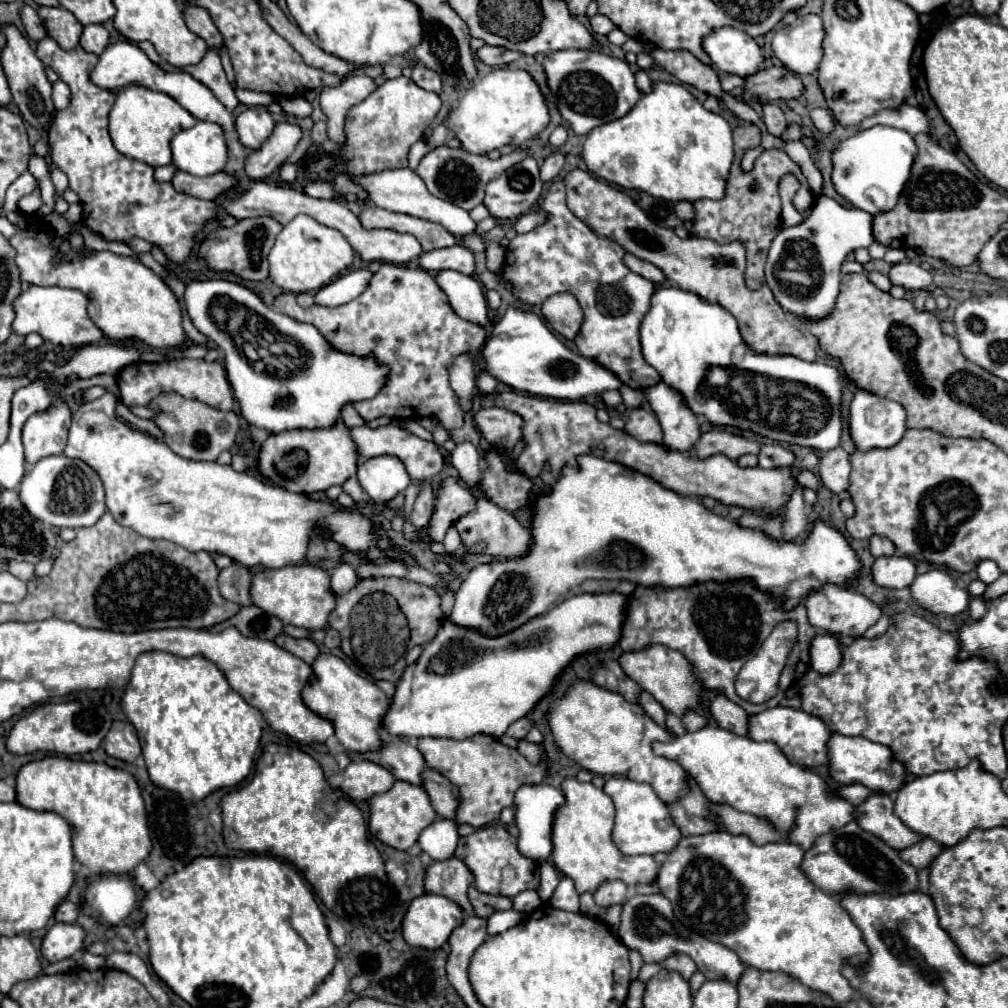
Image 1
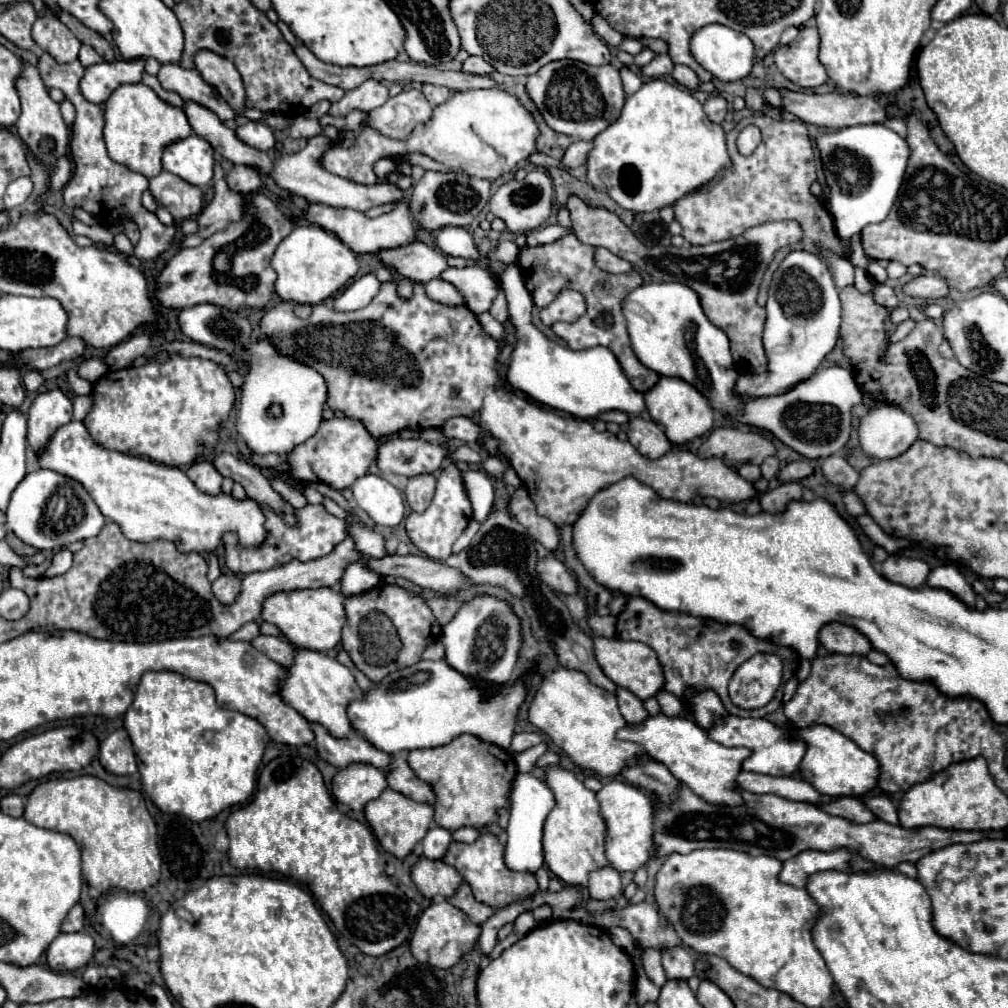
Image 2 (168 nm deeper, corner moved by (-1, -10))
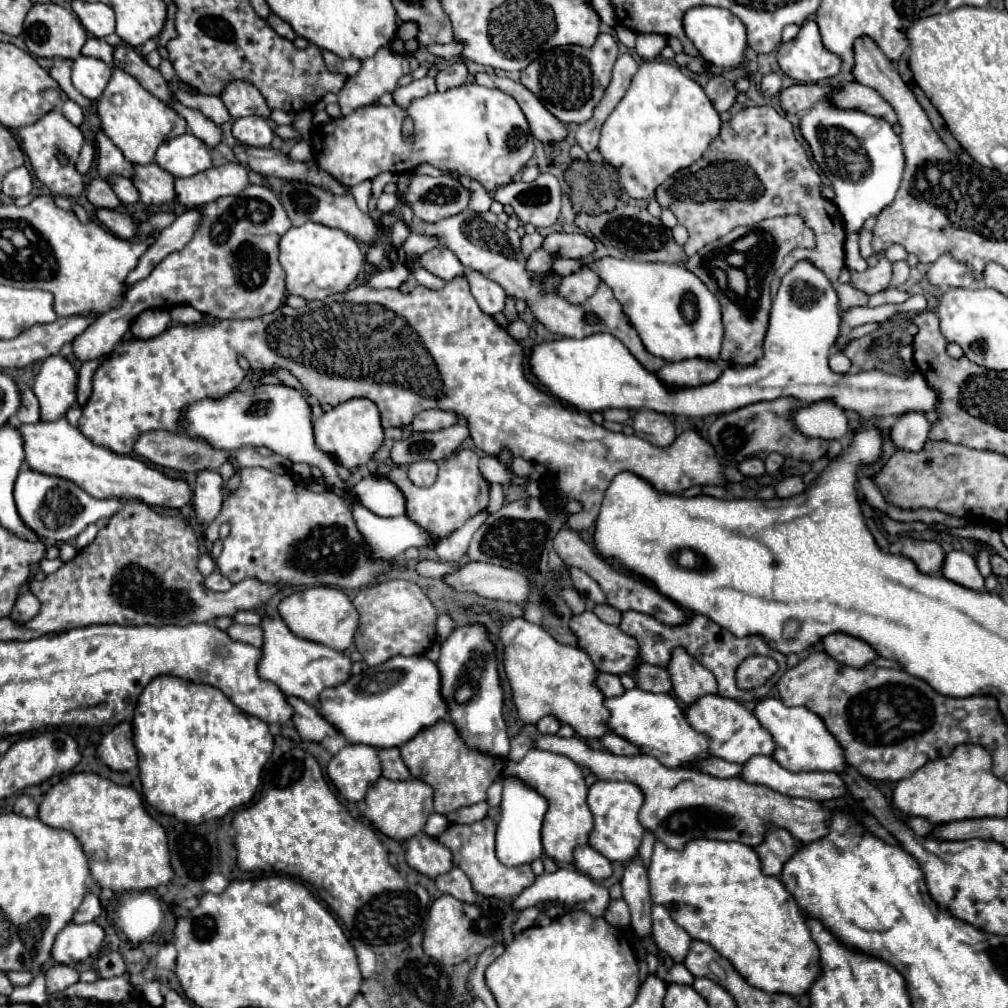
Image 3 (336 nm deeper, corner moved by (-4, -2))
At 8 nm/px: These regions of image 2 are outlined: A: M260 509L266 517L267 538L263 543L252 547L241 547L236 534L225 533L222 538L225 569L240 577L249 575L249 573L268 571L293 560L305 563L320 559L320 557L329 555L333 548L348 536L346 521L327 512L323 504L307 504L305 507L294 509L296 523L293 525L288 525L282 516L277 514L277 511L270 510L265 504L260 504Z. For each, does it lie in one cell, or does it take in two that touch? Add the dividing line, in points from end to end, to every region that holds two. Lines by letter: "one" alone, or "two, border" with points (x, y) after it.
A: one

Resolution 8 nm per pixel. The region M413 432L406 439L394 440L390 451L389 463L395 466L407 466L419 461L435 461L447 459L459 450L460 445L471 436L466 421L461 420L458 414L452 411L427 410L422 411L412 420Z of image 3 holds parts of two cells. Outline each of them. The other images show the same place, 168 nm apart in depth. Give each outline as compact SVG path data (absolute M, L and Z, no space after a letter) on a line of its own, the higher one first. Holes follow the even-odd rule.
M427 410L422 411L412 420L413 432L440 431L461 421L460 416L452 411Z
M464 420L440 431L411 434L406 439L394 440L390 451L390 464L407 466L425 460L439 463L457 452L460 445L471 436L469 426Z

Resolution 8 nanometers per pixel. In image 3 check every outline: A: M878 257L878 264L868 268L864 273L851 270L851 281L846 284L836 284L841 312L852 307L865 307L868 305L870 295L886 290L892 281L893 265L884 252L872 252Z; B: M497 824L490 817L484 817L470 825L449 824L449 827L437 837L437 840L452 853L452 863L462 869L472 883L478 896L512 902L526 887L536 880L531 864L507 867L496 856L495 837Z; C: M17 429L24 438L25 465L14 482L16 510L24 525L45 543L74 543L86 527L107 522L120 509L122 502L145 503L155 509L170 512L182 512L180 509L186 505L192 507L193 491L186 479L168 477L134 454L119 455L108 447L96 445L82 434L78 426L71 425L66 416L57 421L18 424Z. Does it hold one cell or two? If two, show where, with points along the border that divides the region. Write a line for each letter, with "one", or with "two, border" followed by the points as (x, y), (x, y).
A: two, border (848, 282), (864, 290), (869, 295)
B: one
C: two, border (25, 465), (35, 470), (71, 479), (96, 498), (119, 498), (122, 501)

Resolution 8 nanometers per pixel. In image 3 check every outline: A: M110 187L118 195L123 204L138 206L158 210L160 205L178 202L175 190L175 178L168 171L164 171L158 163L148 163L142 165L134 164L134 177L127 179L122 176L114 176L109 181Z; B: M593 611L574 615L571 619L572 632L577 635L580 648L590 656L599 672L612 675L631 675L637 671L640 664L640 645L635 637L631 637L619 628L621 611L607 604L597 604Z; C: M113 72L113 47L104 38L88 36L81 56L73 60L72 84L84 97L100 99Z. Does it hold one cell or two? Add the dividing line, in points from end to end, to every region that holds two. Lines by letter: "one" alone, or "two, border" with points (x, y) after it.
A: two, border (131, 179), (139, 193), (140, 204)
B: two, border (592, 612), (605, 622), (618, 626)
C: two, border (81, 55), (99, 58), (112, 66)

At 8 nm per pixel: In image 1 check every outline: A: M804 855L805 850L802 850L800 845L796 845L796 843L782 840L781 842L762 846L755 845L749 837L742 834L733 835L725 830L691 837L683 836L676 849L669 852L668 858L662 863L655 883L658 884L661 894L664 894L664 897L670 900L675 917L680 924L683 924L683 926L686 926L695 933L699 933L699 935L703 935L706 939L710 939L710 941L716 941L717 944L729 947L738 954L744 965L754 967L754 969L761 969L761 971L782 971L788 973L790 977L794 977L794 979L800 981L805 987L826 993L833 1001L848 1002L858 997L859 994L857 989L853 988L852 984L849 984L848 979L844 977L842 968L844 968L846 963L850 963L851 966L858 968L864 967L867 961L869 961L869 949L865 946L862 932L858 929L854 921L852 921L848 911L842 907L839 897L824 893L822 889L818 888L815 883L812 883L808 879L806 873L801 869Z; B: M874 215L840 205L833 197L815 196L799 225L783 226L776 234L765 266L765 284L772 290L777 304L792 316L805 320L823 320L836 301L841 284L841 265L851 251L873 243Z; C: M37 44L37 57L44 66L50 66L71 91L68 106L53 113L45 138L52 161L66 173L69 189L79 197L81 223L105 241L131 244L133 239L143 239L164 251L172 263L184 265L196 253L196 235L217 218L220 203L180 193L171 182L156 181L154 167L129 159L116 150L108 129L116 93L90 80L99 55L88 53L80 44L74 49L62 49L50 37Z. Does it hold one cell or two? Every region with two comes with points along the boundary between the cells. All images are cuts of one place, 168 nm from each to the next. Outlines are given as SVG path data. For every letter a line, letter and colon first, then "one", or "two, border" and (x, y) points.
A: one
B: one
C: one

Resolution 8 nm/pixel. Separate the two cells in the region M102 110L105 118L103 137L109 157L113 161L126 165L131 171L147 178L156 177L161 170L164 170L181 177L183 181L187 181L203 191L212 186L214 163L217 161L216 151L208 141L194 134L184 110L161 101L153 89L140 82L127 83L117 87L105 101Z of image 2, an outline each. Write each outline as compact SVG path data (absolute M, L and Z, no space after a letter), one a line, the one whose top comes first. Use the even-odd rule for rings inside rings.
M140 82L117 87L105 101L102 110L105 118L103 137L109 157L147 178L161 173L165 147L194 134L184 110L161 101L153 89Z
M191 134L165 147L161 165L162 170L205 191L212 186L216 161L216 151L212 145L199 135Z

